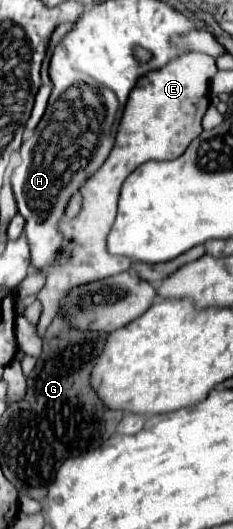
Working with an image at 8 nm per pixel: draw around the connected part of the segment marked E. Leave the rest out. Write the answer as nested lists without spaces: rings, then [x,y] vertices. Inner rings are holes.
[[[187,53],[139,79],[127,99],[123,121],[119,125],[119,135],[115,139],[111,155],[107,157],[103,167],[83,185],[81,213],[65,225],[61,223],[61,231],[67,239],[67,243],[63,245],[63,259],[59,259],[59,267],[51,267],[45,287],[37,293],[37,299],[43,305],[39,337],[43,337],[45,329],[57,315],[63,297],[71,289],[97,279],[107,279],[131,267],[129,259],[107,255],[105,249],[105,237],[111,231],[111,225],[117,215],[117,199],[121,185],[129,177],[129,173],[135,171],[139,165],[147,163],[149,159],[175,159],[189,147],[195,137],[201,135],[201,119],[209,107],[209,79],[215,73],[217,67],[213,57],[205,53]]]

